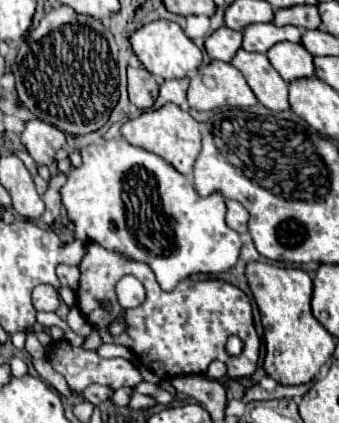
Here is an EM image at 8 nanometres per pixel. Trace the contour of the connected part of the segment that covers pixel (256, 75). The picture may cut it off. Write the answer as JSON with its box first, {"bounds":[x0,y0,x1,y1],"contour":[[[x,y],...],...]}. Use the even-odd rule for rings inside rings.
{"bounds":[231,50,289,112],"contour":[[[239,50],[231,62],[247,80],[257,100],[273,112],[289,110],[289,90],[287,82],[271,66],[265,54],[251,54]]]}

